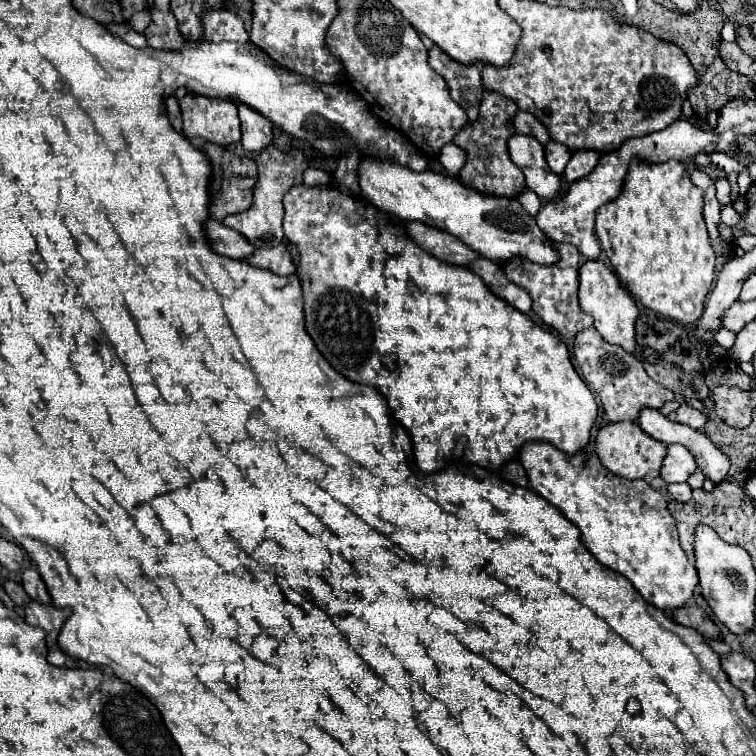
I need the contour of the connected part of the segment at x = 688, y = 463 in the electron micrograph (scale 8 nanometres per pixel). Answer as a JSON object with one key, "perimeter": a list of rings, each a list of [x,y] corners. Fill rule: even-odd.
{"perimeter":[[[668,445],[668,453],[664,457],[664,465],[660,469],[660,477],[666,483],[682,483],[688,481],[688,477],[694,473],[696,463],[690,451],[684,445]]]}

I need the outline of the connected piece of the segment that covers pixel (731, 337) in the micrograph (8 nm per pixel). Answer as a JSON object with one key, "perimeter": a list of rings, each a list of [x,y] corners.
{"perimeter":[[[720,329],[720,331],[716,333],[716,343],[718,343],[720,347],[724,347],[724,349],[730,349],[730,347],[734,345],[734,341],[736,341],[736,333],[734,333],[734,331]]]}

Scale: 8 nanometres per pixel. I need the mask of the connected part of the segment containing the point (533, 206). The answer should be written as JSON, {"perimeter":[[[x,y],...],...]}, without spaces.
{"perimeter":[[[526,189],[526,191],[518,197],[518,201],[522,203],[522,207],[524,207],[530,215],[536,215],[536,213],[538,213],[538,209],[540,209],[540,205],[542,205],[540,197],[538,197],[532,189]]]}

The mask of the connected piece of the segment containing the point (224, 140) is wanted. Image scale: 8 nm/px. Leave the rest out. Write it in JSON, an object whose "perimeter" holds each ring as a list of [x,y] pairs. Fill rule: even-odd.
{"perimeter":[[[186,95],[180,101],[182,129],[188,139],[204,137],[210,143],[228,147],[240,141],[238,109],[232,101]]]}

